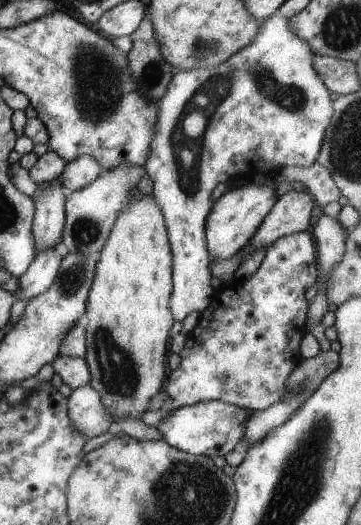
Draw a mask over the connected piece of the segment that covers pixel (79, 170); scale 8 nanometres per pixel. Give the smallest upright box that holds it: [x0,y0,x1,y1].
[59,156,107,196]

